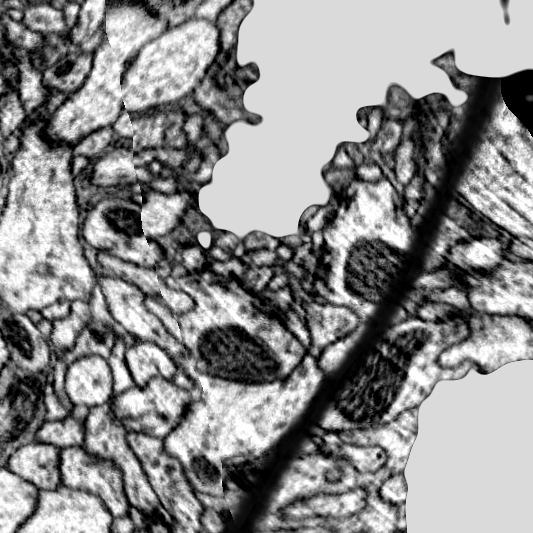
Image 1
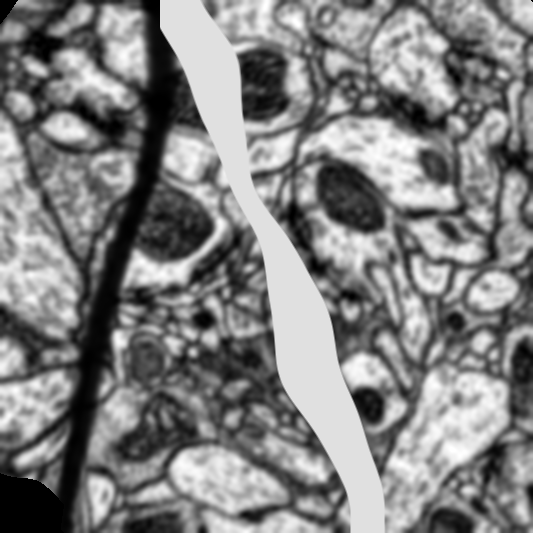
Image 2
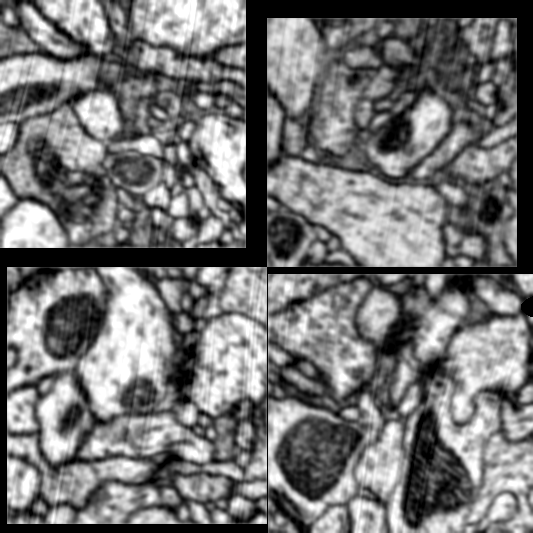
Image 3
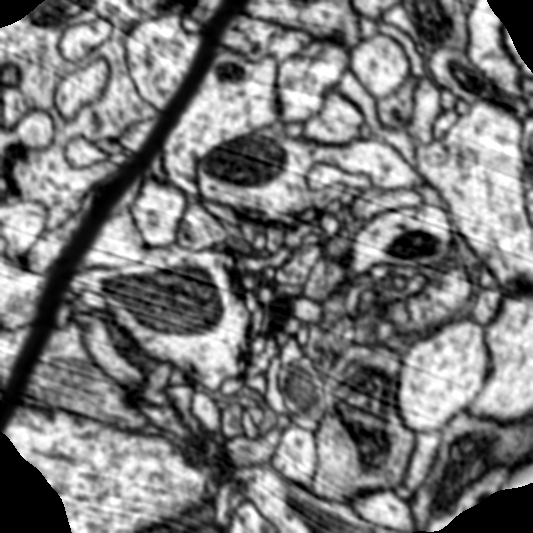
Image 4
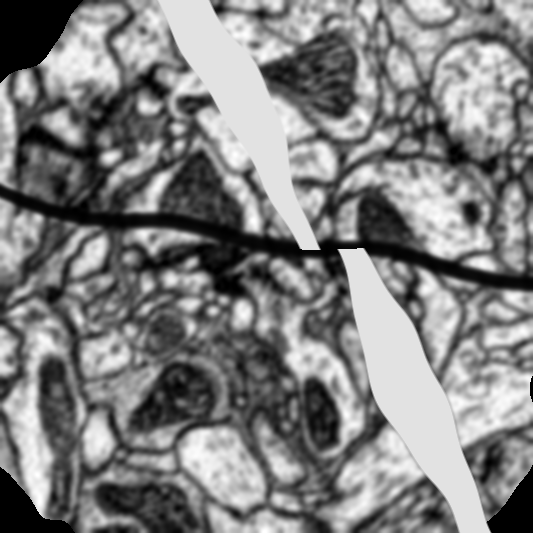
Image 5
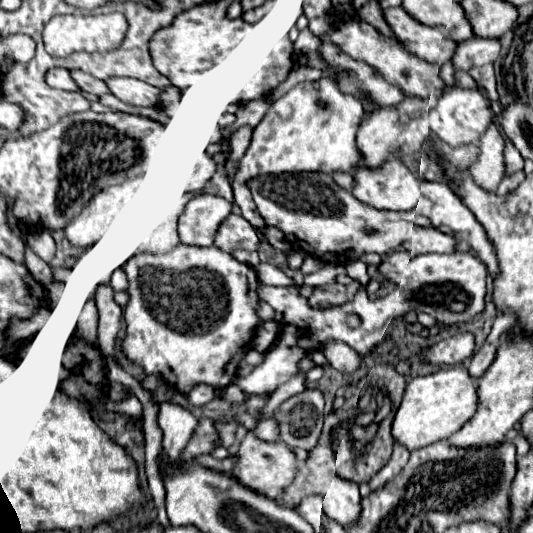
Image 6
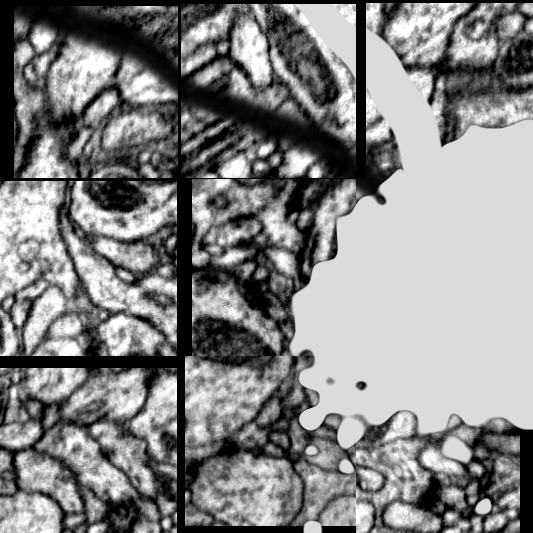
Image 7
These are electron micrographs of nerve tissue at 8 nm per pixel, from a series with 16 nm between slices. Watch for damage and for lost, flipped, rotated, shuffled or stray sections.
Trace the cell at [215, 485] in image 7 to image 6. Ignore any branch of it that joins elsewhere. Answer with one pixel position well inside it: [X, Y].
[205, 53]

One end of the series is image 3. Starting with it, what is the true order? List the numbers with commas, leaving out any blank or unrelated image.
3, 2, 1, 4, 5, 7, 6

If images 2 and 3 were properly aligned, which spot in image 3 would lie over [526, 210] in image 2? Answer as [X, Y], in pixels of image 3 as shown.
[112, 487]

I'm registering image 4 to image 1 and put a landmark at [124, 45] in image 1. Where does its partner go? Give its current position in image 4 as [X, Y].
[502, 385]

